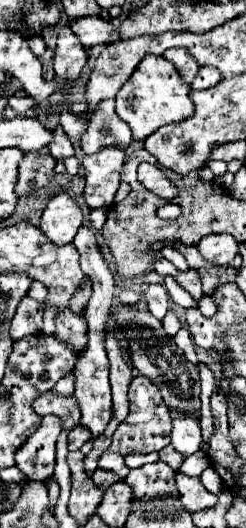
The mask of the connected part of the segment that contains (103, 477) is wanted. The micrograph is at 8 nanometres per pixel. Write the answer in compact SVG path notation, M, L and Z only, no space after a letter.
M99 470L99 472L95 472L95 474L93 474L93 480L95 480L95 484L97 484L97 486L105 488L105 486L111 486L111 484L115 484L115 482L119 480L119 476L117 476L113 470L109 470L109 472L105 472L105 470Z

